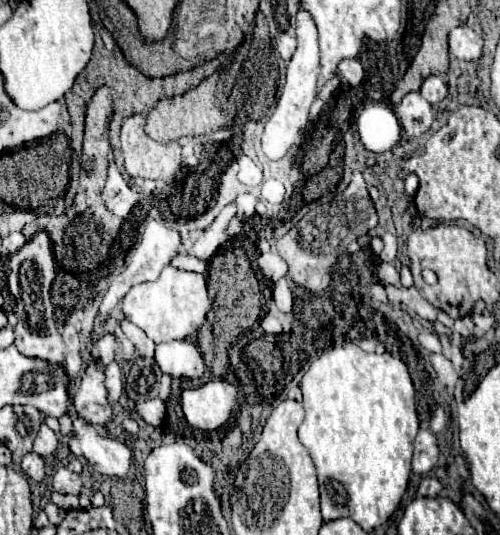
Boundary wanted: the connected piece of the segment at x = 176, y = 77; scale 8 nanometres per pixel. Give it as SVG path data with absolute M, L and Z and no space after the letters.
M209 60L205 64L199 64L197 68L189 70L189 72L179 72L179 74L173 74L173 94L179 96L179 94L185 94L187 90L199 86L207 76L211 76L215 72L215 68L219 66L217 60Z

